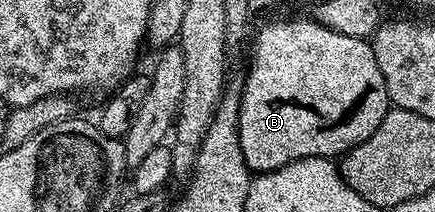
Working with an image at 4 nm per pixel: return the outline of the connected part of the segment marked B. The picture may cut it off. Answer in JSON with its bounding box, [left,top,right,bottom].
[239,16,389,174]

